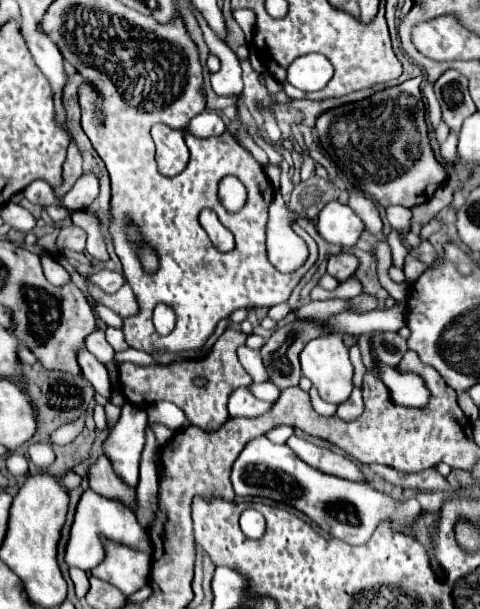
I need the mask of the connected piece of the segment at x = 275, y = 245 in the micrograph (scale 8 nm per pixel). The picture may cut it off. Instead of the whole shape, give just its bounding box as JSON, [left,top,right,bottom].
[267,192,307,272]

